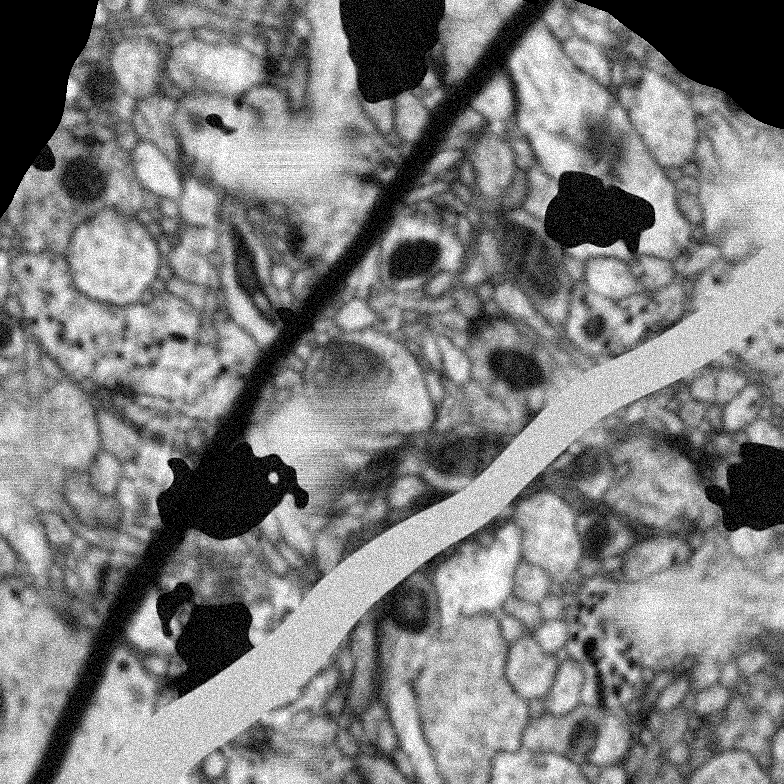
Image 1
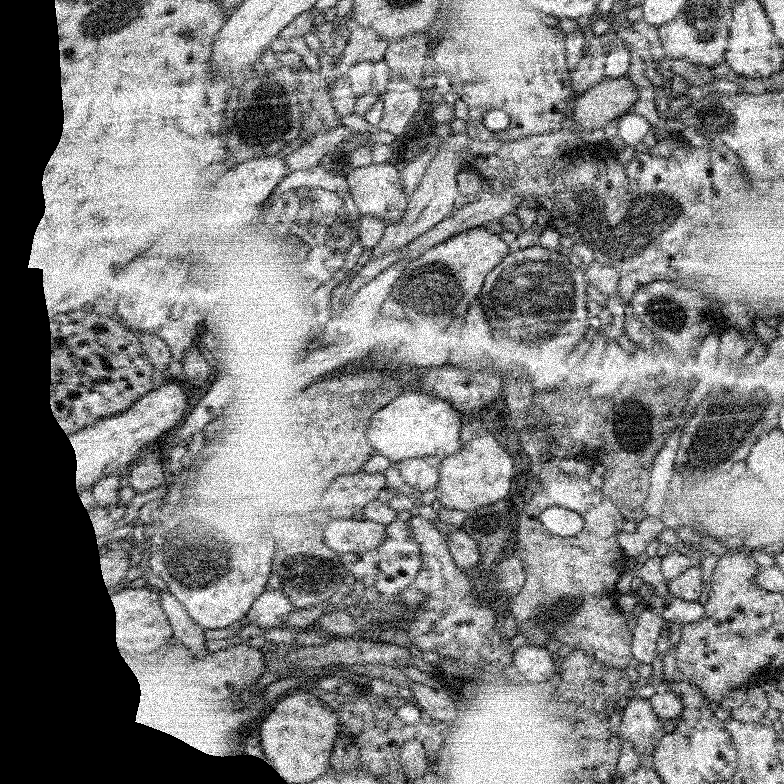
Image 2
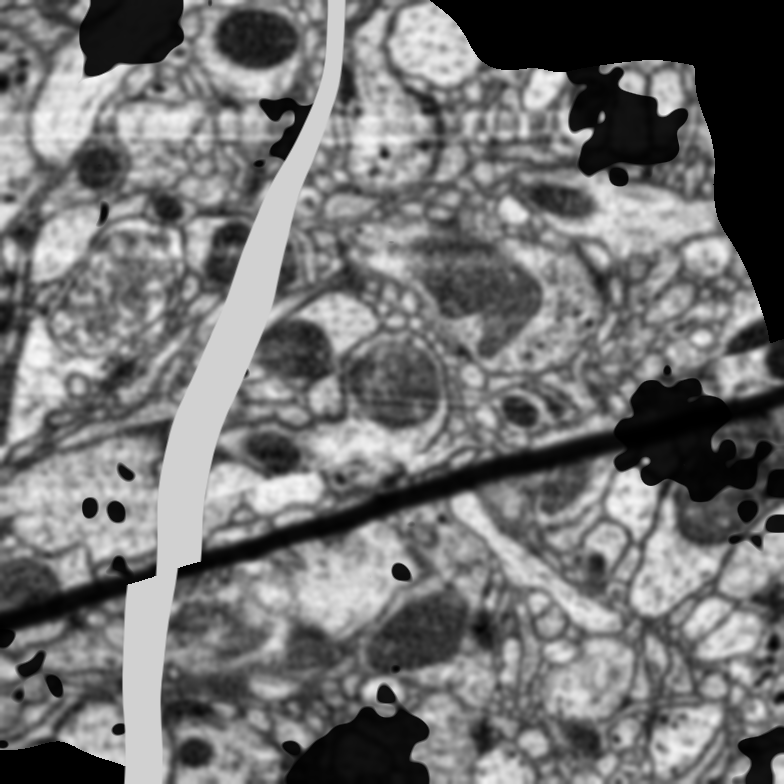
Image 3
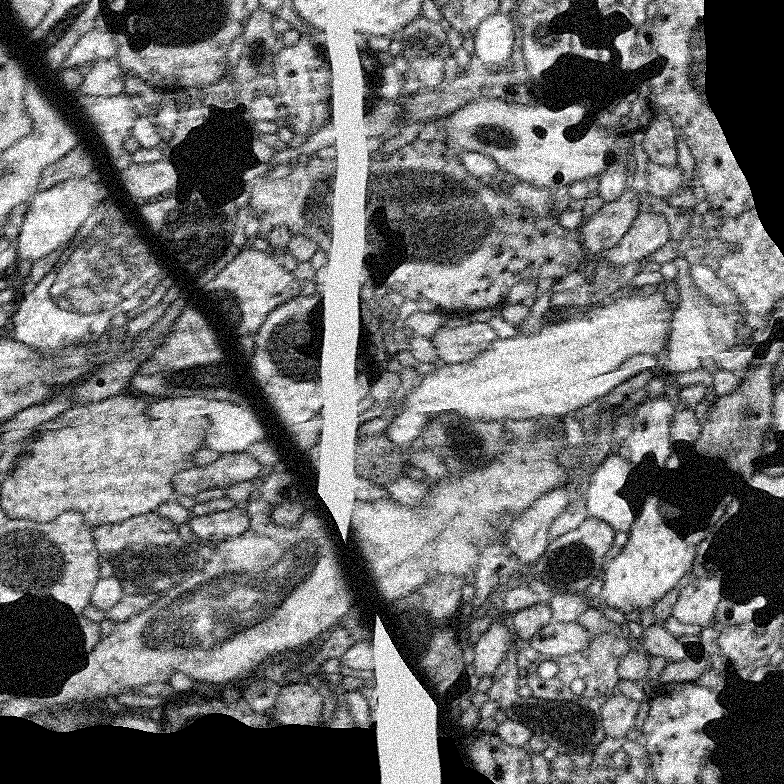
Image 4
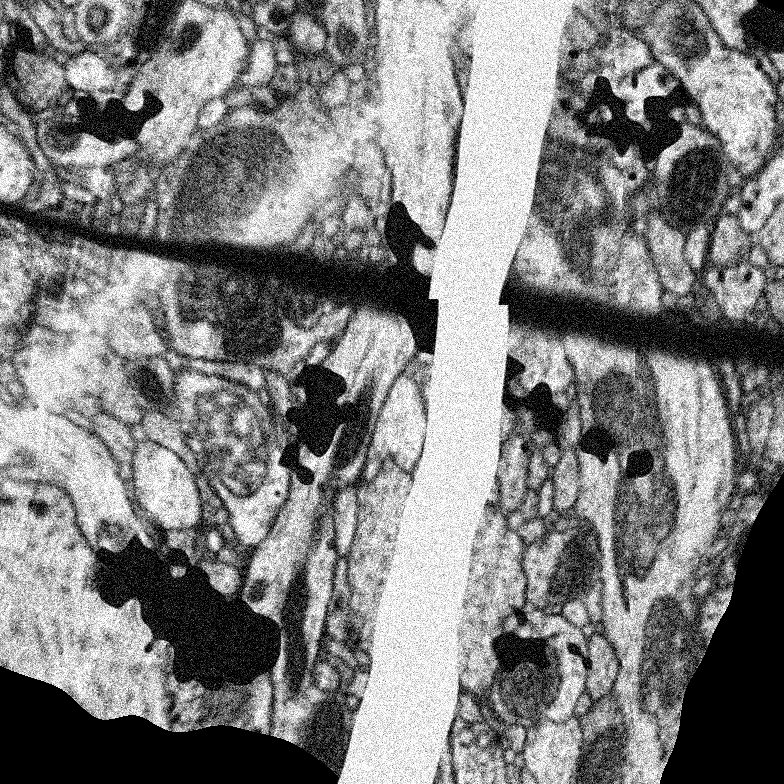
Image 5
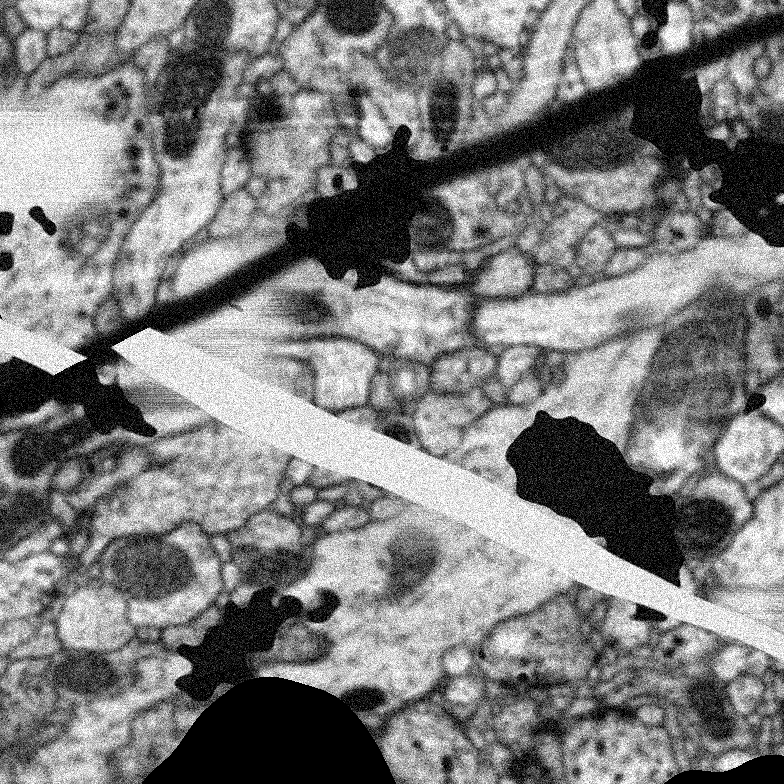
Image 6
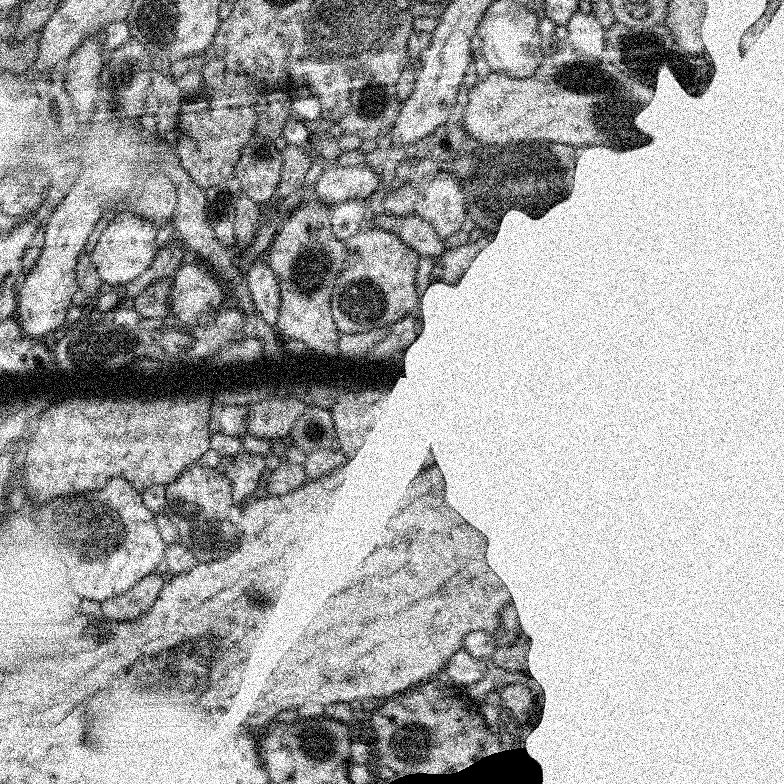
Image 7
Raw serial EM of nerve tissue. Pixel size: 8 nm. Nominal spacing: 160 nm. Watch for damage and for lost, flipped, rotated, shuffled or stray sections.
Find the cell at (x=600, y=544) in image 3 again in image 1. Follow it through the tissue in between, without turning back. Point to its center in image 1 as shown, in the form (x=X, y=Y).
(x=606, y=275)

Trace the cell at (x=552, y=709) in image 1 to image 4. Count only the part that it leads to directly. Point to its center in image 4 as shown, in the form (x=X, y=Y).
(x=223, y=527)

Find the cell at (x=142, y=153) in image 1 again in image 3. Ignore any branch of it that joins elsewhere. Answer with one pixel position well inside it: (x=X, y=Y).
(x=546, y=83)

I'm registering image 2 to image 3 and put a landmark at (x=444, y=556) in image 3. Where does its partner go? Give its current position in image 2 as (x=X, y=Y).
(x=581, y=538)

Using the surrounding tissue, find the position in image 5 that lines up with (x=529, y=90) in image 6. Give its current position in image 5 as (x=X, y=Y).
(x=91, y=219)

